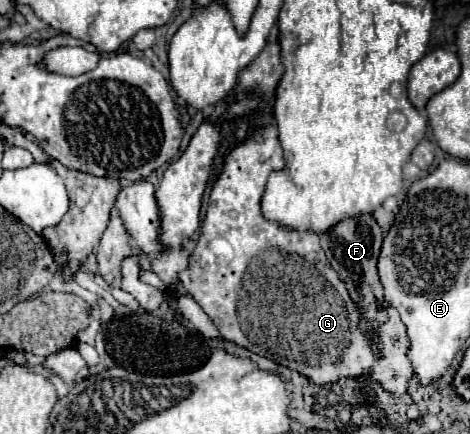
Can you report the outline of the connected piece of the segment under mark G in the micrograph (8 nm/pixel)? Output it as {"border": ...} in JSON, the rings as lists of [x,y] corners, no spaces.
{"border":[[[275,127],[253,133],[251,139],[237,145],[229,153],[221,177],[211,189],[211,201],[205,213],[197,249],[191,255],[191,265],[179,275],[181,285],[193,295],[193,299],[211,317],[211,321],[219,327],[221,335],[227,341],[237,343],[261,357],[267,357],[277,365],[297,371],[313,385],[323,387],[343,377],[357,379],[359,373],[367,373],[367,369],[371,369],[371,373],[375,373],[371,381],[377,381],[393,397],[403,397],[415,371],[411,369],[411,359],[407,357],[411,341],[407,341],[407,329],[403,329],[399,311],[387,305],[387,313],[391,313],[389,323],[393,327],[379,325],[375,341],[367,341],[367,337],[359,333],[359,313],[355,313],[355,303],[351,301],[351,295],[347,293],[343,281],[339,281],[337,273],[331,269],[319,245],[317,233],[287,229],[263,217],[261,197],[265,193],[267,177],[273,171],[281,171],[283,167],[285,159]]]}

